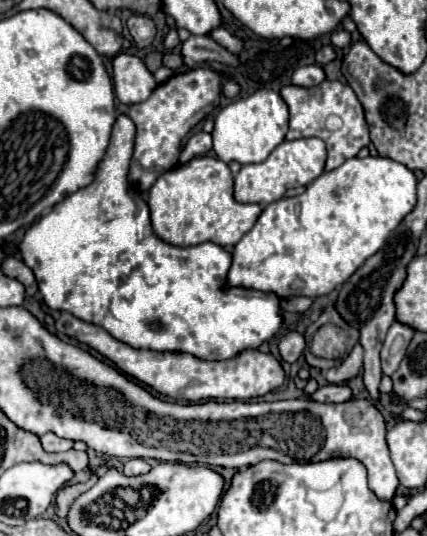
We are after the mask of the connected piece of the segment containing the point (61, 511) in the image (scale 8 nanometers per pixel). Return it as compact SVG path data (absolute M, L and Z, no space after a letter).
M93 474L87 482L67 484L65 488L61 488L61 492L57 492L57 496L55 496L55 510L57 510L57 514L65 518L65 514L67 514L67 510L69 510L71 502L73 502L79 494L83 494L85 490L89 490L89 488L95 484L95 480L97 480L97 476Z

